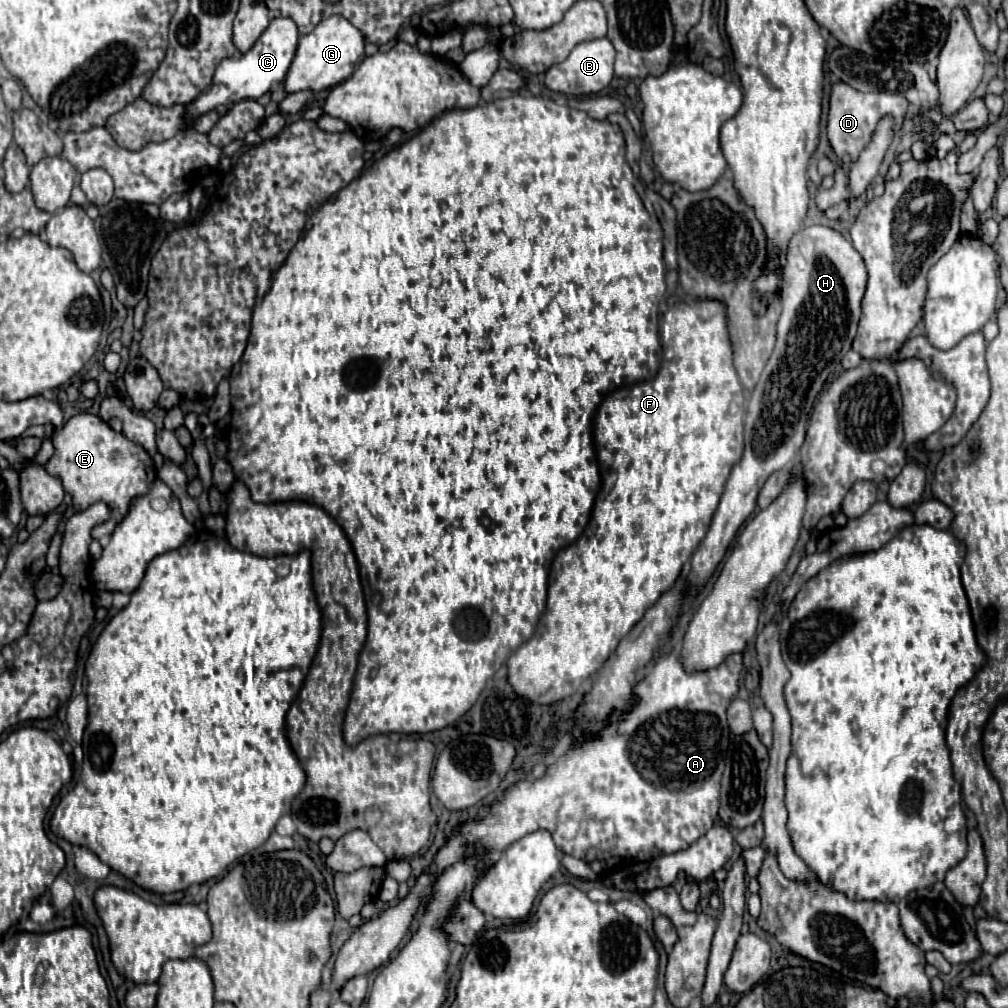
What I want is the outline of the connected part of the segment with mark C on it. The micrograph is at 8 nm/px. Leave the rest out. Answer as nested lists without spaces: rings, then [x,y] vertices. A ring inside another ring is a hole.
[[[274,18],[270,22],[270,26],[262,32],[262,36],[256,40],[256,44],[248,52],[244,52],[240,56],[226,58],[224,62],[220,62],[216,66],[210,88],[206,88],[188,106],[188,124],[194,122],[196,116],[200,116],[200,114],[204,114],[208,110],[214,110],[216,106],[230,106],[230,104],[234,104],[238,100],[244,100],[244,98],[258,100],[260,96],[264,96],[272,88],[272,84],[284,82],[284,78],[286,78],[286,74],[290,70],[290,64],[292,64],[292,60],[296,56],[298,38],[300,38],[298,28],[290,18]]]

